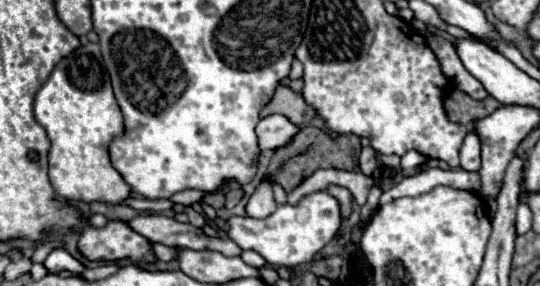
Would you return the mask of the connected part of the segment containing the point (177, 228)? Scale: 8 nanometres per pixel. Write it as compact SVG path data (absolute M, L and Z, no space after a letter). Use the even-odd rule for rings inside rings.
M138 215L128 225L140 235L144 235L148 241L162 243L168 247L212 249L228 257L242 253L242 249L226 237L208 237L198 227L190 223L178 223L176 219L164 215Z

